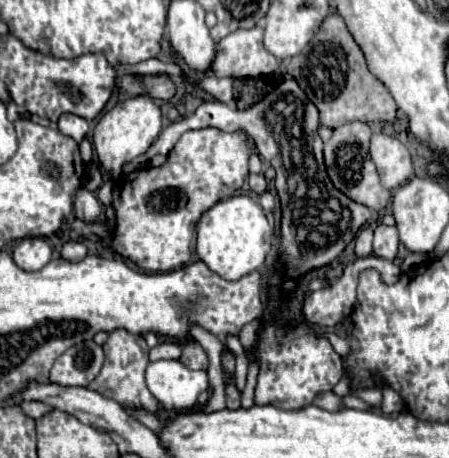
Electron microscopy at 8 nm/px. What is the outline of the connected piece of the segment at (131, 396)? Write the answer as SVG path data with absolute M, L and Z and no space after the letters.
M116 329L110 333L108 341L104 343L104 367L98 373L98 377L88 385L94 391L100 391L102 395L108 395L110 399L116 399L122 407L144 407L150 413L156 413L160 409L160 403L156 397L148 391L144 383L144 369L150 363L148 361L148 345L142 335L134 335L126 329Z

